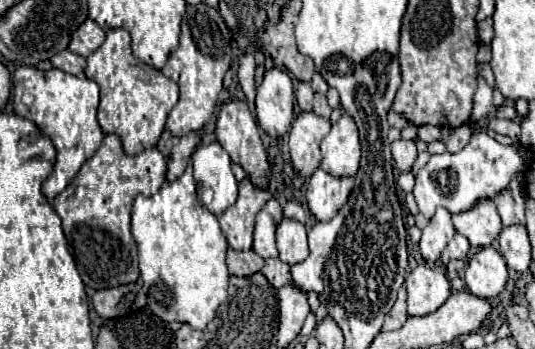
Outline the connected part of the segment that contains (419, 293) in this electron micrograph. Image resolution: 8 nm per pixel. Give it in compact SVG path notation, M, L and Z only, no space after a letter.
M417 266L407 278L407 312L409 316L427 316L441 308L451 294L451 284L441 270Z

